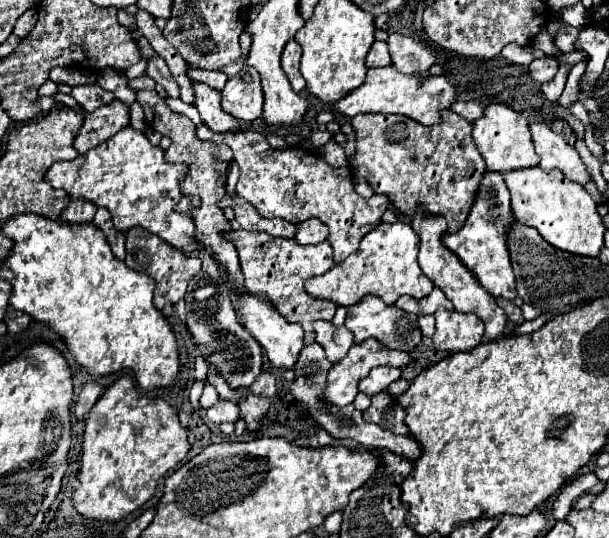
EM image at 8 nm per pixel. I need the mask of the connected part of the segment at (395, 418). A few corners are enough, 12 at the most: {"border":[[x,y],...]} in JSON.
{"border":[[388,392],[374,394],[366,422],[408,434],[406,410]]}

